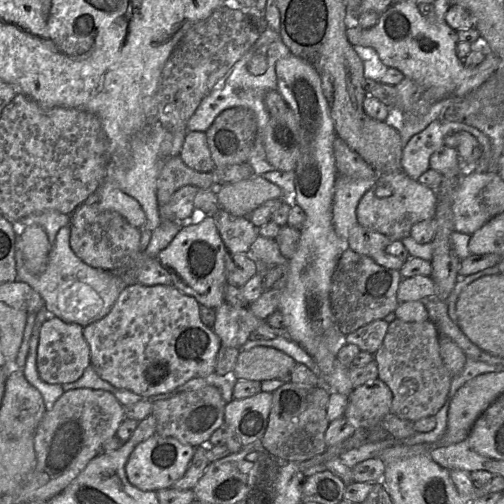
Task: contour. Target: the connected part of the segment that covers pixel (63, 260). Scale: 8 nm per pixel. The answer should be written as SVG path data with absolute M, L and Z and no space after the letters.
M16 224L15 260L17 281L25 282L35 289L43 298L46 311L67 323L76 323L85 327L106 316L118 296L127 286L125 281L110 272L88 266L80 260L70 247L70 228L62 227L51 245L47 265L39 275L28 272L23 263L21 226Z

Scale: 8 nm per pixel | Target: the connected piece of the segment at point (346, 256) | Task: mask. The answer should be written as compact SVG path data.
M347 248L338 260L330 290L331 311L338 330L343 335L347 335L375 320L386 319L400 304L397 293L401 281L402 276L398 270L380 266L372 258Z

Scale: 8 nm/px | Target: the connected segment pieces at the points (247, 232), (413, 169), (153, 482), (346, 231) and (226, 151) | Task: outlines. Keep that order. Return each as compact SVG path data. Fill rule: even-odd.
M223 209L212 215L226 249L230 252L250 254L251 244L256 240L258 228L248 217L237 217Z
M435 121L420 133L414 135L402 148L403 172L413 180L419 177L430 167L431 155L445 145L445 138L457 132L466 131L477 140L480 134L489 141L490 138L474 126L462 121Z
M155 433L134 448L125 466L127 478L133 486L144 491L170 488L185 474L194 451L195 447L187 443Z
M338 176L334 183L333 225L337 235L348 241L351 229L358 224L357 207L366 192L377 182L378 176L371 179L353 179Z
M244 107L221 112L205 132L215 168L247 163L256 142L255 113Z

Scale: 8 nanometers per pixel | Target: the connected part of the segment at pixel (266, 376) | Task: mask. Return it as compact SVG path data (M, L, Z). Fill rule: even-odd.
M253 347L240 350L231 377L258 382L281 379L289 375L295 364L291 357L274 348Z

